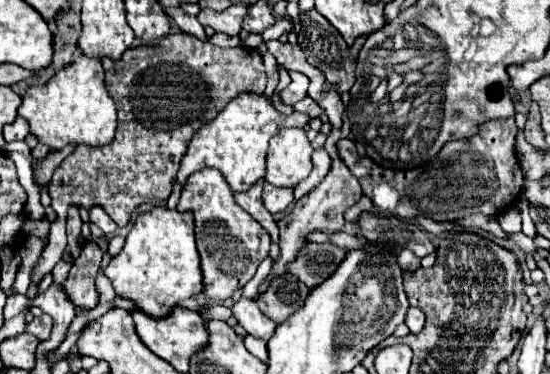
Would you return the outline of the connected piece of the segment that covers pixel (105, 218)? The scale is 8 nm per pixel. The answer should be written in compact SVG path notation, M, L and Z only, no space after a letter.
M96 206L96 208L90 210L90 222L94 222L96 226L100 226L106 234L114 234L116 228L118 228L118 226L110 220L110 216L108 216L100 206Z

